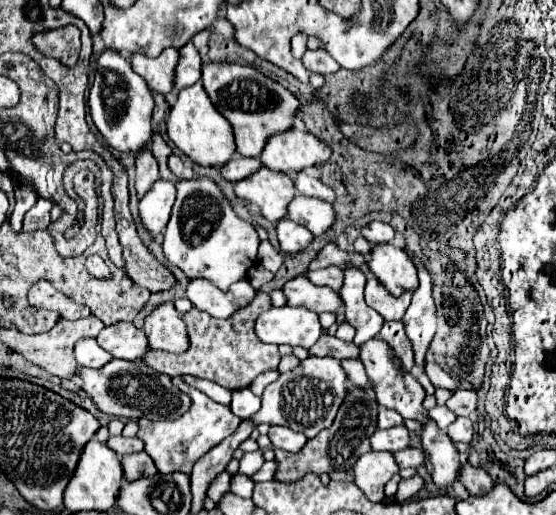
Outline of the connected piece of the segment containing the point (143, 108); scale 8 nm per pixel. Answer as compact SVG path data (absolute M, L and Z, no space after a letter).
M107 49L99 57L99 67L95 71L95 81L89 93L89 111L95 127L107 141L111 151L131 153L133 157L139 149L147 149L153 137L153 97L147 89L143 77L139 77L127 59L119 53Z

